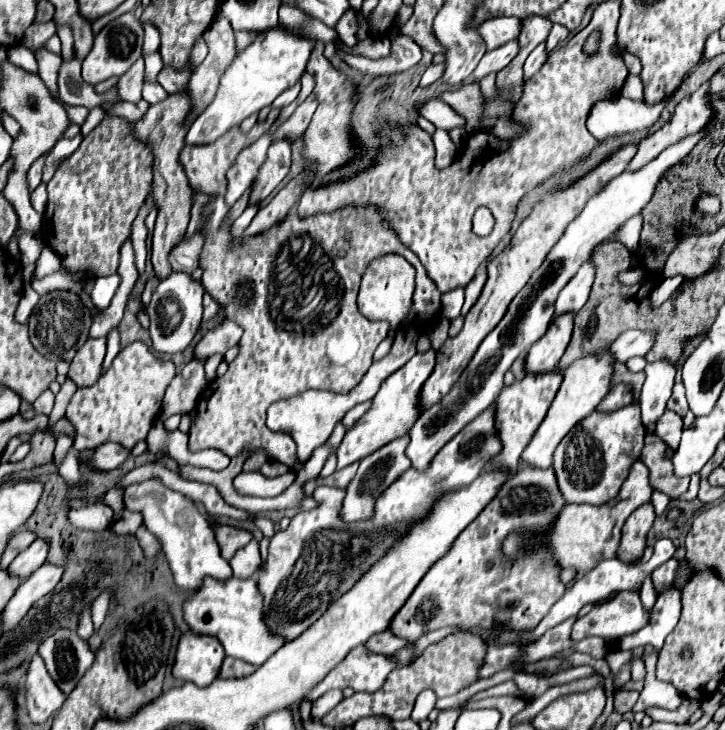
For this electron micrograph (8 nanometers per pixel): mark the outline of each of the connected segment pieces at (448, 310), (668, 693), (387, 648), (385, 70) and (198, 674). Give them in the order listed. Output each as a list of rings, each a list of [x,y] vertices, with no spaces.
[[[456,289],[456,291],[448,291],[442,295],[442,303],[444,303],[444,317],[452,320],[460,315],[460,309],[464,305],[464,289]]]
[[[656,653],[644,655],[646,661],[646,679],[644,679],[644,689],[640,693],[638,703],[634,705],[632,711],[642,711],[648,707],[664,707],[664,709],[676,709],[682,703],[682,695],[668,683],[660,683],[654,679],[656,671]]]
[[[388,629],[386,631],[380,631],[376,635],[372,635],[364,645],[370,645],[370,651],[372,653],[384,653],[384,655],[390,655],[398,649],[402,649],[406,645],[404,639],[392,635]]]
[[[398,35],[392,41],[392,53],[388,57],[382,57],[382,59],[350,55],[342,49],[339,38],[336,39],[335,50],[352,69],[360,71],[362,75],[392,75],[392,73],[406,71],[406,69],[414,67],[422,59],[422,51],[420,51],[418,43],[408,41],[406,35]]]
[[[186,631],[180,635],[176,647],[172,675],[174,679],[192,681],[200,687],[206,687],[216,679],[222,659],[224,659],[224,647],[216,637]]]

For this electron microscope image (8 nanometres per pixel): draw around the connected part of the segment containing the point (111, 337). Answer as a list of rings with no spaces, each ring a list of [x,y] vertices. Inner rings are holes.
[[[112,327],[106,339],[108,339],[108,351],[106,351],[106,359],[104,359],[104,371],[110,367],[112,359],[114,359],[114,357],[118,355],[118,351],[120,351],[120,331],[118,331],[118,327]]]

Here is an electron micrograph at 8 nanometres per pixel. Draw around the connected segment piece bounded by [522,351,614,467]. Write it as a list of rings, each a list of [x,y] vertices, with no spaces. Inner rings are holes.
[[[604,351],[604,355],[598,357],[584,357],[578,359],[578,363],[572,363],[568,371],[564,371],[564,381],[552,401],[552,407],[548,409],[548,415],[544,417],[544,423],[540,425],[540,431],[532,437],[532,443],[524,449],[522,461],[532,465],[532,467],[550,467],[552,465],[552,455],[558,443],[564,439],[564,435],[586,415],[590,415],[596,405],[602,401],[602,397],[610,389],[610,377],[612,377],[612,353]]]

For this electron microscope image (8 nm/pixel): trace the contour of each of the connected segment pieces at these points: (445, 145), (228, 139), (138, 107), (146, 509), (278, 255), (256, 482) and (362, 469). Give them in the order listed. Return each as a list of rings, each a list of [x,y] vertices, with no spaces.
[[[436,129],[432,139],[436,149],[435,165],[438,169],[443,169],[453,161],[456,147],[446,130]]]
[[[272,109],[270,117],[264,121],[264,123],[256,123],[252,127],[250,133],[242,133],[238,127],[228,131],[226,135],[222,135],[216,143],[210,143],[210,145],[200,145],[200,147],[192,147],[192,145],[184,145],[182,153],[180,153],[180,163],[184,167],[184,173],[188,177],[188,183],[190,183],[190,189],[194,194],[209,194],[209,195],[221,195],[226,193],[226,171],[228,167],[234,163],[236,155],[240,149],[244,149],[248,143],[256,141],[270,125],[272,121],[276,119],[278,115],[278,109]]]
[[[142,99],[142,101],[138,101],[138,103],[120,101],[120,103],[116,103],[114,107],[110,107],[110,109],[108,109],[108,115],[118,115],[118,117],[122,117],[122,119],[128,119],[128,121],[132,123],[132,121],[138,121],[138,119],[142,119],[148,107],[150,107],[150,105],[148,105],[144,99]]]
[[[148,479],[144,483],[128,485],[124,493],[124,503],[126,509],[140,511],[144,515],[144,525],[164,545],[164,553],[170,563],[176,585],[186,591],[194,591],[204,579],[204,575],[212,575],[216,579],[226,579],[228,575],[232,575],[228,561],[220,555],[220,547],[214,539],[210,523],[200,515],[194,501],[190,501],[188,497],[168,489],[158,479]]]
[[[196,195],[188,231],[196,231],[196,227],[200,227],[200,211],[208,201],[212,201],[212,219],[208,219],[208,227],[204,227],[206,243],[204,243],[204,255],[200,255],[200,267],[204,267],[202,275],[204,287],[206,293],[210,293],[210,297],[222,305],[226,319],[238,323],[244,329],[244,335],[240,339],[240,353],[230,363],[228,371],[222,377],[218,377],[214,383],[210,383],[202,393],[202,403],[198,407],[198,421],[194,427],[190,427],[188,449],[200,451],[214,447],[224,451],[228,457],[236,457],[242,451],[246,451],[250,457],[254,451],[262,449],[268,453],[270,459],[280,461],[290,469],[298,471],[300,463],[294,439],[288,433],[268,429],[266,409],[280,399],[296,397],[308,389],[348,393],[366,375],[366,371],[372,365],[372,355],[378,343],[390,331],[388,321],[370,321],[356,307],[356,293],[366,265],[382,253],[400,253],[408,255],[408,261],[412,261],[412,265],[416,267],[416,288],[412,298],[412,309],[410,315],[404,319],[404,323],[412,321],[420,325],[432,323],[432,319],[438,315],[442,307],[440,291],[436,289],[436,283],[428,277],[418,255],[412,253],[400,241],[398,233],[392,231],[388,217],[382,215],[382,211],[376,205],[364,205],[364,207],[346,205],[332,213],[318,213],[306,219],[300,219],[296,211],[290,211],[282,221],[278,221],[270,229],[252,237],[244,237],[238,243],[238,247],[234,247],[236,237],[232,235],[232,225],[224,223],[230,213],[230,207],[226,205],[224,197],[210,199],[208,195]]]
[[[288,471],[278,477],[264,477],[262,473],[240,473],[233,479],[233,486],[240,495],[252,495],[252,497],[276,497],[280,495],[292,481],[296,479],[296,473]]]
[[[408,435],[386,443],[384,447],[380,447],[378,451],[374,451],[372,455],[368,455],[360,461],[358,473],[346,489],[346,499],[344,499],[344,507],[342,507],[342,519],[346,523],[368,519],[372,515],[372,503],[374,503],[376,495],[380,495],[380,491],[384,491],[384,487],[388,487],[388,483],[392,483],[392,479],[400,477],[410,467],[410,459],[404,453],[406,447],[408,447]]]

